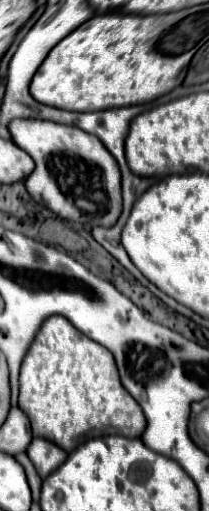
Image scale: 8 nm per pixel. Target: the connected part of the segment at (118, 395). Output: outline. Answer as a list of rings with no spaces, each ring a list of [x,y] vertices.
[[[49,316],[41,324],[23,358],[19,408],[29,416],[33,436],[45,438],[65,452],[97,436],[121,434],[139,438],[145,430],[141,406],[125,392],[113,354],[81,334],[63,316]]]

